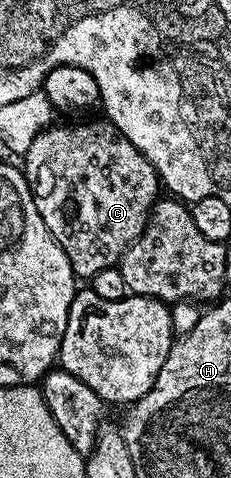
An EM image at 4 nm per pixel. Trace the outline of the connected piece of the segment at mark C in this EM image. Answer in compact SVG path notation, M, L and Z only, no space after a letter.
M100 122L73 123L70 127L50 125L38 133L23 156L25 179L29 182L35 209L39 209L43 225L47 225L51 237L59 241L63 253L67 253L67 261L71 261L73 274L81 281L92 280L94 275L103 273L103 269L120 264L126 249L149 224L153 205L159 198L157 190L163 187L151 161L119 133L114 123Z

